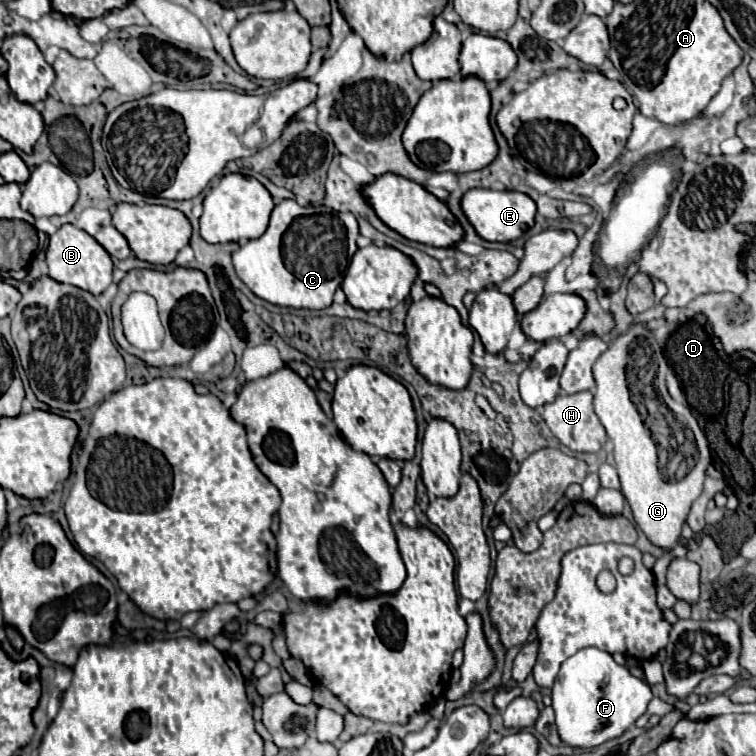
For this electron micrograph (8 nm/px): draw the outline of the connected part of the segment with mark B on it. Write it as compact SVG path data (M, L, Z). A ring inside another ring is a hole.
M67 223L67 225L59 227L57 233L53 233L49 237L49 245L47 245L45 253L47 253L49 277L59 283L75 285L79 289L93 293L95 297L111 285L111 277L113 277L111 257L107 255L107 251L103 251L103 247L99 247L99 243L95 243L95 239L89 233L85 233L83 229L79 229L75 225Z

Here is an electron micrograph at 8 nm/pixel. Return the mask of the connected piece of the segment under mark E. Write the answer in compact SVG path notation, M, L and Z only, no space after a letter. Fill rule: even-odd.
M471 189L463 195L461 201L463 213L475 227L475 231L487 241L515 241L535 223L535 201L519 191L493 191L493 189Z

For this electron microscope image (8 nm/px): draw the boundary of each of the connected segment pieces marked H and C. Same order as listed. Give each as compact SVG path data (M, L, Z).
M581 391L573 395L559 395L553 403L545 403L541 409L541 417L545 419L551 433L571 451L583 451L583 453L595 453L599 451L605 441L605 427L601 425L599 417L593 411L593 395L591 391Z
M285 199L275 205L267 231L231 255L233 267L257 297L273 305L325 309L333 303L333 293L343 281L343 267L349 263L349 237L357 231L357 219L351 213L341 215L327 207L301 207L293 199Z

